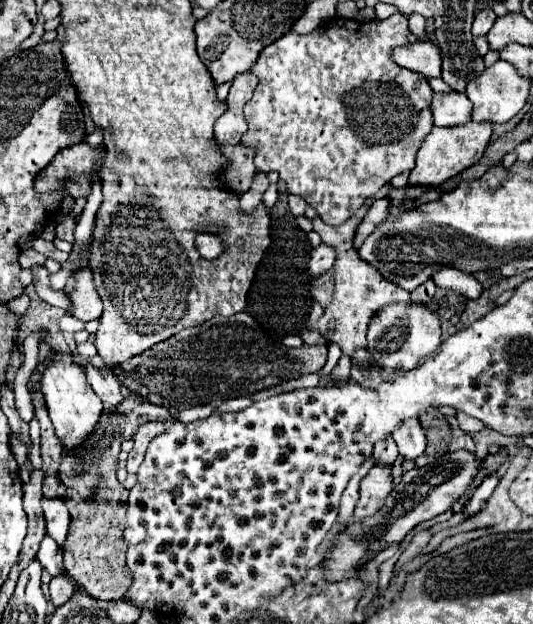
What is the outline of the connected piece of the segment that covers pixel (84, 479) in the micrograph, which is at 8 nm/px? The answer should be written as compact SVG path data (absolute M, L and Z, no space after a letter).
M125 399L119 407L105 409L95 433L79 449L75 449L71 453L63 453L63 461L61 461L61 467L59 467L59 477L67 487L67 493L65 493L63 499L69 505L73 505L73 503L81 505L91 495L91 489L97 483L99 493L95 495L95 501L105 499L105 501L127 503L127 489L117 481L113 467L117 463L117 455L119 455L119 447L121 447L123 437L133 437L133 433L139 429L139 425L143 425L147 421L169 423L169 421L173 421L173 415L169 413L169 409L165 409L161 405L139 403L135 399Z

